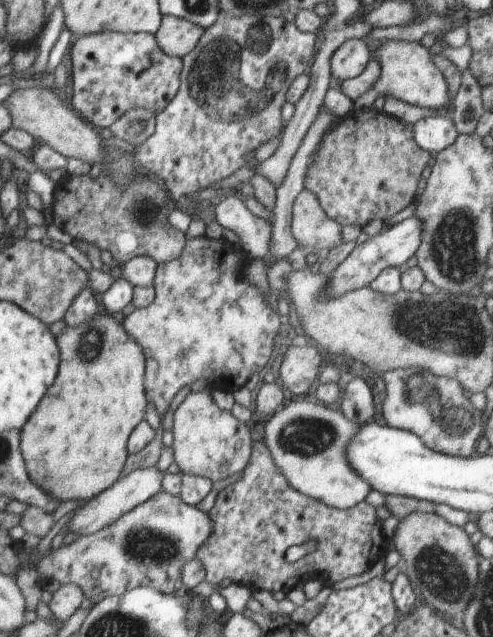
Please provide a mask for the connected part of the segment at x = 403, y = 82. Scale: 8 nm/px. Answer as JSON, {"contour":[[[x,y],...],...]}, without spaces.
{"contour":[[[381,41],[371,53],[371,59],[378,64],[380,72],[371,87],[352,101],[355,109],[369,108],[376,97],[393,97],[409,105],[429,109],[452,105],[449,87],[446,85],[445,75],[438,68],[438,60],[419,41]]]}

